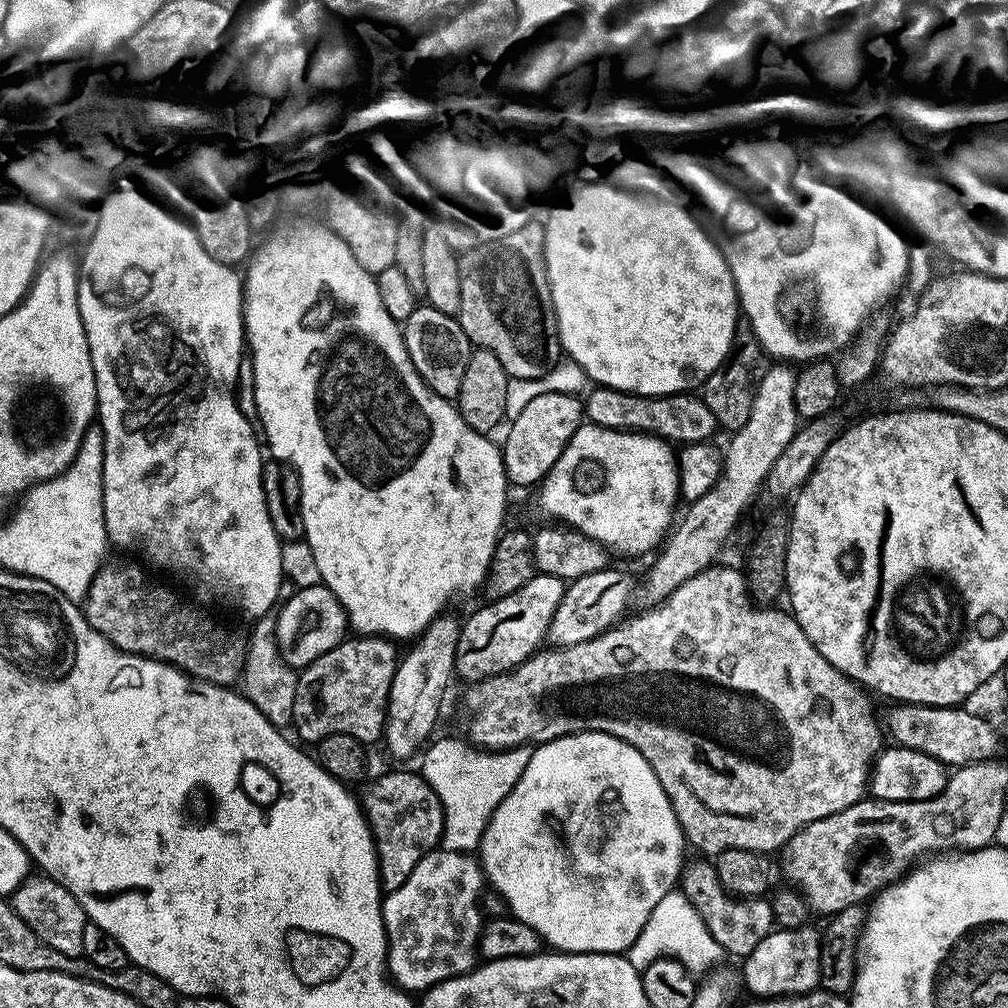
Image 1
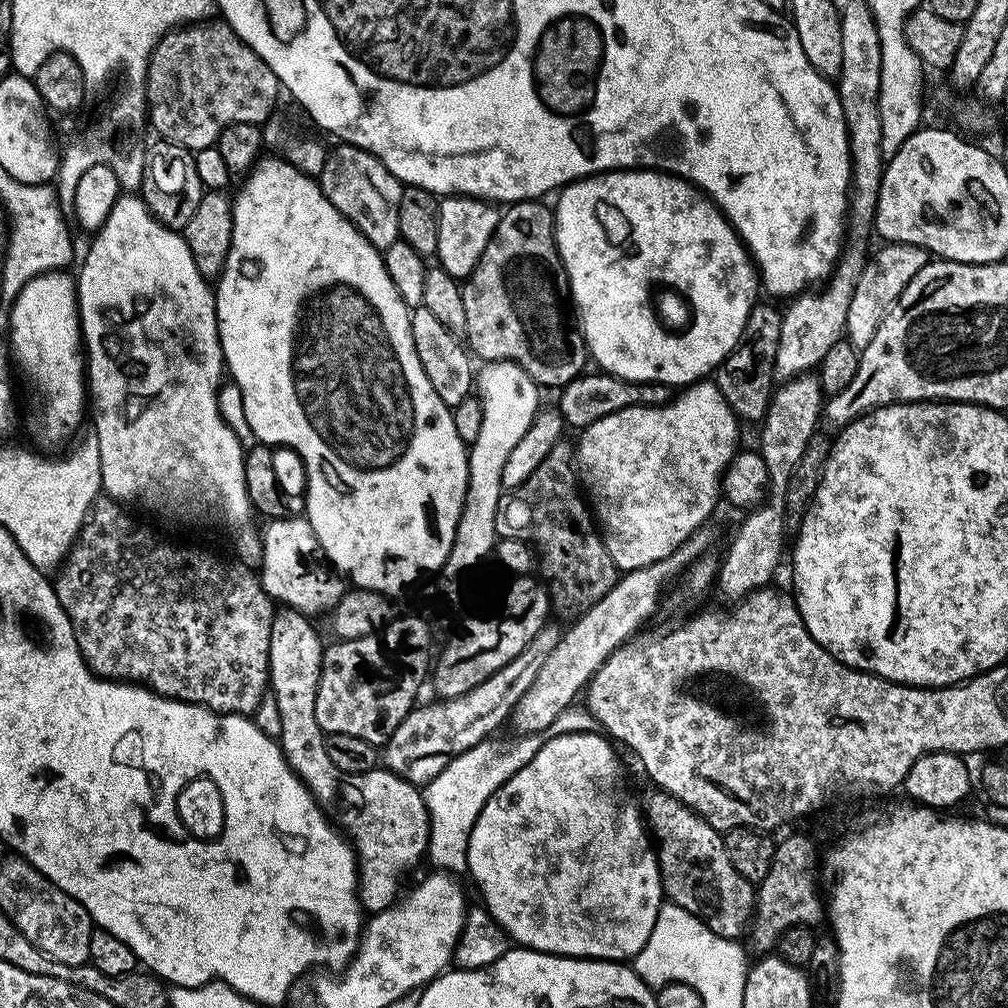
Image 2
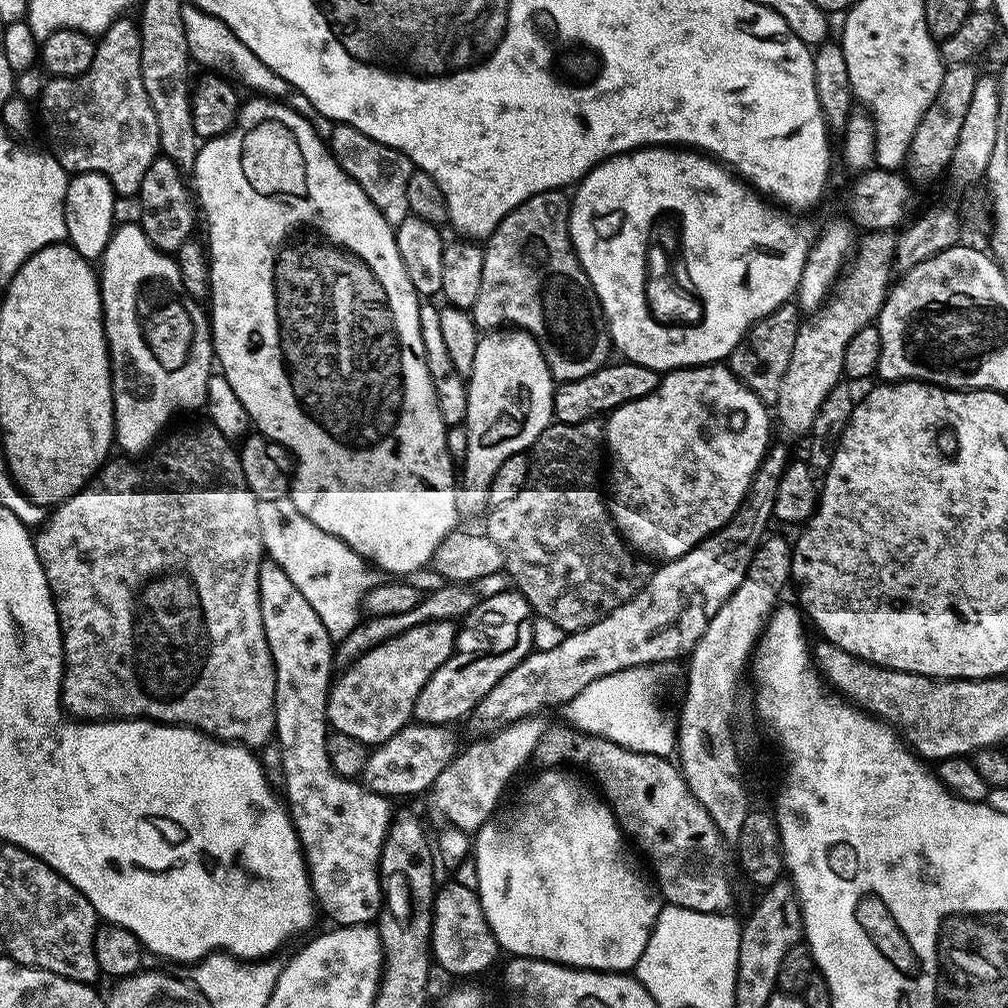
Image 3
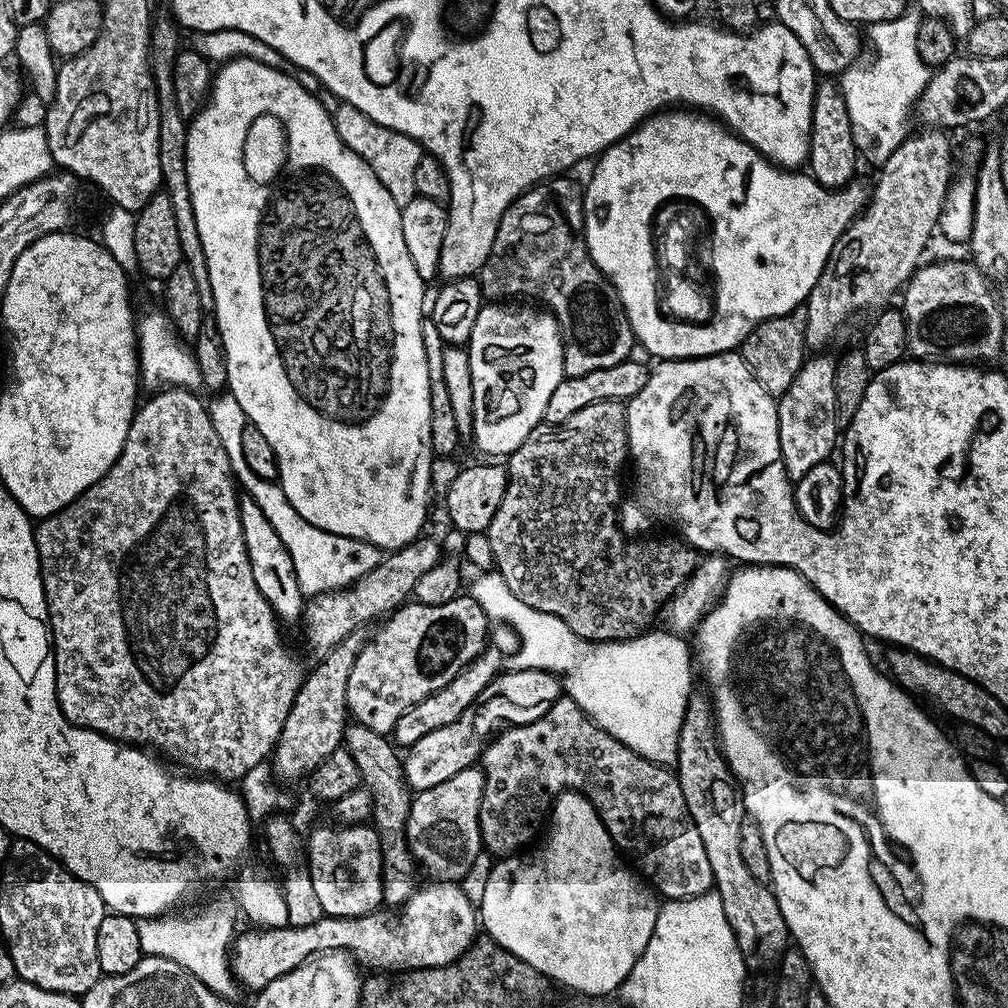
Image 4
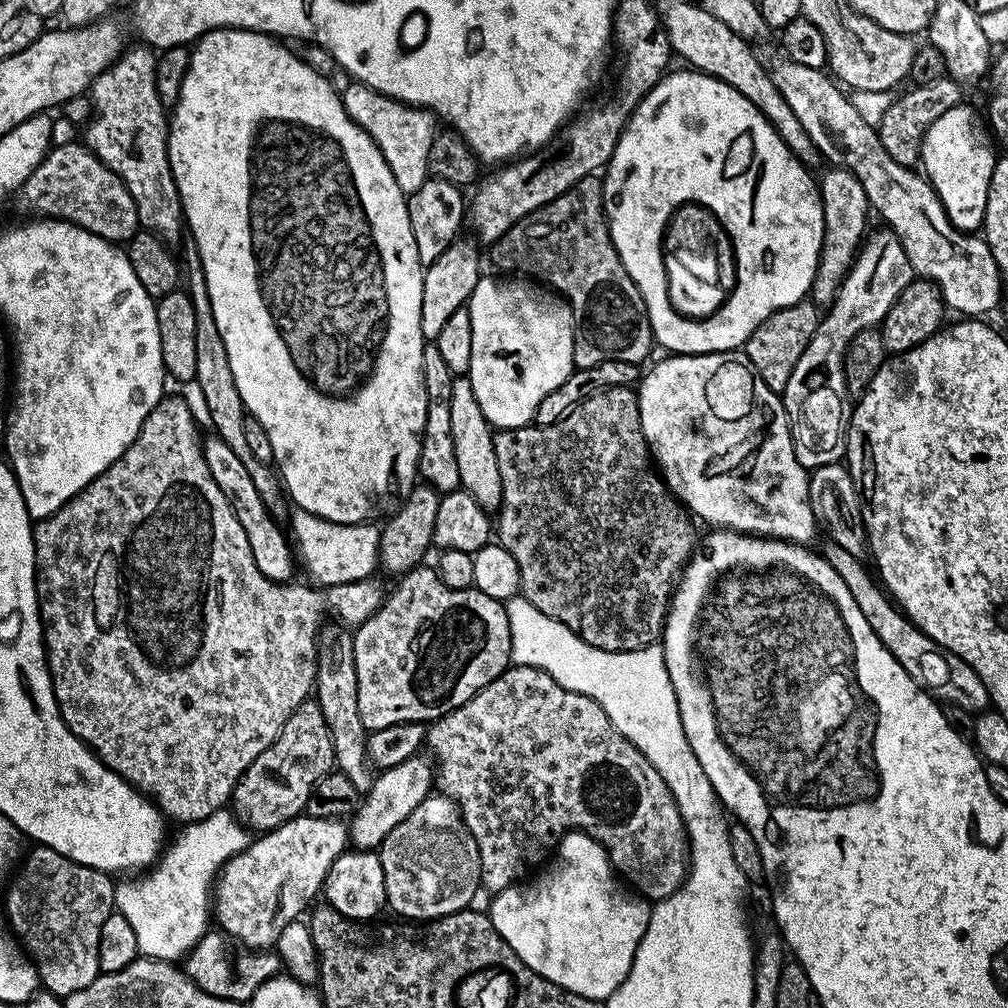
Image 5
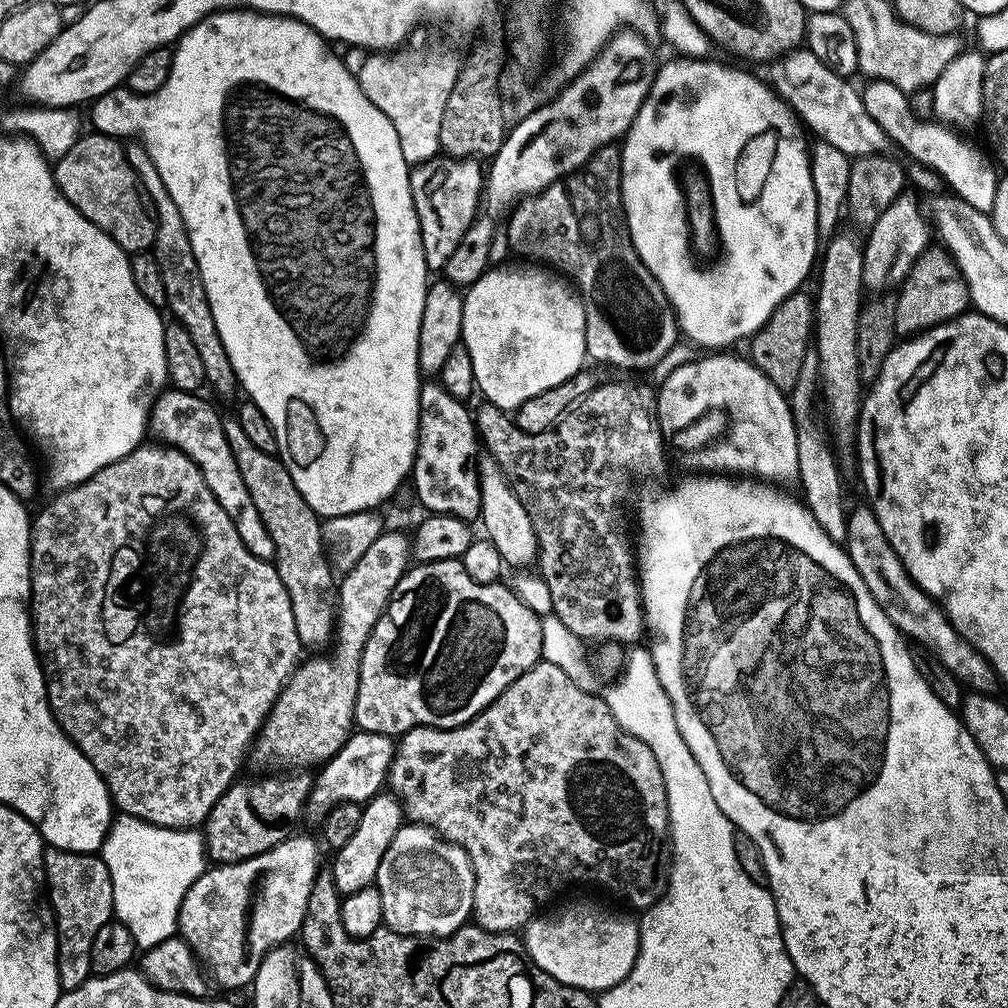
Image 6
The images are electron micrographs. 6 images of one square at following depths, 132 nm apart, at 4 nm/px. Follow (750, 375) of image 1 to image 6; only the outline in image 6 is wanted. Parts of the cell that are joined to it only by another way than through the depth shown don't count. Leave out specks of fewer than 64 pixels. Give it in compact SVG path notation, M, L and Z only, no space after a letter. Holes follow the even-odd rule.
M804 290L791 292L770 314L770 318L758 331L750 337L752 353L750 359L778 390L785 394L794 390L794 382L798 382L798 373L802 370L802 358L806 358L806 350L813 343L816 326L816 306L811 295Z

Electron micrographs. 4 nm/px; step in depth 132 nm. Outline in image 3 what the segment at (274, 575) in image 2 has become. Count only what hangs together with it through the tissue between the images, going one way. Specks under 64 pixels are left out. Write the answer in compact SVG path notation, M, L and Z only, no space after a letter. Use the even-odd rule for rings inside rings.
M291 497L257 501L258 526L267 557L286 572L306 602L321 618L334 642L344 639L360 621L365 594L382 582L382 576L352 547L314 526L294 506Z

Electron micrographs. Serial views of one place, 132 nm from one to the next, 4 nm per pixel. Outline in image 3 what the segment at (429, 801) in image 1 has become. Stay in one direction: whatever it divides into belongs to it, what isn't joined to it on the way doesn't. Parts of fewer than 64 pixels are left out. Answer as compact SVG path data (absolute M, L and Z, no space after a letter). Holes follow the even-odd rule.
M261 563L260 573L258 574L258 594L260 595L260 609L262 610L262 626L266 630L266 642L270 646L270 654L272 655L274 670L276 671L276 731L274 733L274 740L275 743L280 745L280 753L282 754L282 770L284 771L282 792L285 792L283 792L283 795L286 797L288 814L292 817L292 825L295 826L296 836L300 839L300 847L304 854L304 863L308 865L308 878L312 882L312 895L316 897L319 911L323 915L325 912L332 919L331 923L333 925L372 924L382 911L380 855L382 854L382 846L384 845L388 828L392 824L394 815L394 807L392 808L393 801L389 797L371 792L368 788L364 787L359 779L338 774L334 770L334 766L330 766L330 762L328 761L328 755L326 754L326 742L328 741L328 733L330 731L328 722L328 689L331 688L334 679L334 641L330 634L326 632L326 626L322 624L321 618L318 618L318 614L306 602L306 598L302 596L301 591L298 590L297 586L294 586L293 582L290 582L290 578L286 576L286 572L280 569L276 563Z

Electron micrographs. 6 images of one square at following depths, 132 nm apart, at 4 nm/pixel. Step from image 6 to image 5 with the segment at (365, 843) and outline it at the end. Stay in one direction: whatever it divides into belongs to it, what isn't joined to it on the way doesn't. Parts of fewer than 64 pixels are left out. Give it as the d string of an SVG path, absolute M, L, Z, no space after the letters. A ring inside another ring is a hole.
M417 754L411 756L406 762L402 762L393 768L385 768L373 779L368 792L363 793L360 806L356 809L350 820L350 844L356 850L376 850L381 842L413 812L429 796L434 788L434 764L427 755Z

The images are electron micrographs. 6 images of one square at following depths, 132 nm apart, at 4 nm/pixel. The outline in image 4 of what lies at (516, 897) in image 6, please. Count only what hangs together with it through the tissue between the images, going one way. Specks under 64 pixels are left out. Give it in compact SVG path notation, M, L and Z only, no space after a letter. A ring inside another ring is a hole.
M567 698L555 700L542 718L497 732L484 750L482 771L484 793L480 803L480 838L483 847L493 852L493 857L503 858L527 849L537 839L553 800L564 792L581 792L602 818L617 849L661 897L689 900L713 891L710 861L702 847L698 826L694 826L690 810L686 810L686 798L682 798L682 786L676 780L675 771L642 758L618 742L618 738L606 734L606 730L599 728L574 701Z

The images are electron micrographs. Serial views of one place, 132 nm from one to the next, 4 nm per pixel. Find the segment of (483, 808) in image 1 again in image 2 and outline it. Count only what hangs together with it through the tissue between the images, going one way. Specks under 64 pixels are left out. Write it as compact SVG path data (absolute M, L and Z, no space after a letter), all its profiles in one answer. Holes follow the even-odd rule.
M571 706L564 713L559 714L558 718L551 722L550 726L538 733L528 735L517 735L514 740L508 740L501 746L496 738L483 740L478 746L466 750L465 753L458 754L423 789L424 801L428 807L428 850L427 859L432 859L432 868L453 874L462 874L468 872L468 839L470 830L474 830L474 822L478 814L482 814L482 806L491 798L498 789L550 738L561 736L562 734L574 734L575 732L591 732L594 728L594 721L591 712L587 707Z

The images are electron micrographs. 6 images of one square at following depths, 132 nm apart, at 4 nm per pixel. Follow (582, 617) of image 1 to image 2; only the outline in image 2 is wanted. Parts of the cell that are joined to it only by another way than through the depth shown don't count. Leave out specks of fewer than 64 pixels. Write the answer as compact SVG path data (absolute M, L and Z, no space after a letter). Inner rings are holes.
M546 622L534 634L530 643L522 649L502 670L490 674L486 682L478 682L474 690L465 694L440 698L428 704L418 704L399 723L398 729L382 748L382 764L388 771L406 778L417 786L427 786L458 754L478 746L489 739L500 727L509 723L509 716L526 690L534 683L538 670L560 640L562 633L553 622Z

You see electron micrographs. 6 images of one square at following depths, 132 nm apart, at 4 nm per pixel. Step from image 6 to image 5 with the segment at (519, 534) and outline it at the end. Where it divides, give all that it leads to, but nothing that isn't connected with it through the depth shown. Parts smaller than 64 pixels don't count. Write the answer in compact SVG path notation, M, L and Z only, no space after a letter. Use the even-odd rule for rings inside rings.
M466 376L453 379L450 398L450 423L453 426L454 454L457 455L461 489L471 494L485 512L492 514L503 504L502 474L498 474L498 458L494 454L494 429L482 414L474 386Z

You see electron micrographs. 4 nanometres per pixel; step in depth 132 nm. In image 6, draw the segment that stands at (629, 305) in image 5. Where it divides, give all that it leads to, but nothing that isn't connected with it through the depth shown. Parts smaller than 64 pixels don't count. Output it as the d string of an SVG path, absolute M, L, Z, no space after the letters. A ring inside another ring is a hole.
M609 146L598 150L586 161L583 168L578 169L576 172L571 172L571 174L564 176L558 182L554 182L549 188L539 192L537 196L530 196L526 200L521 200L507 217L507 224L508 244L518 255L533 256L536 259L533 261L543 262L545 265L559 270L565 277L573 278L572 276L576 276L574 284L578 289L580 299L584 301L584 313L586 314L586 356L589 361L597 360L600 364L614 364L618 368L644 368L644 370L648 370L676 344L678 341L676 311L673 310L672 303L666 298L664 285L656 281L654 274L650 274L650 270L642 262L638 250L634 250L634 242L628 233L628 223L624 221L624 203L620 197L619 147Z

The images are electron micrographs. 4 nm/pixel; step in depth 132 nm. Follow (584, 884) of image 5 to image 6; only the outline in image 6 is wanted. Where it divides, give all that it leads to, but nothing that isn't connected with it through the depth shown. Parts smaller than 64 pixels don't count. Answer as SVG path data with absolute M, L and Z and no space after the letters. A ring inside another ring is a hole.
M572 904L553 916L537 914L522 929L524 949L541 970L558 982L571 988L580 988L589 994L607 992L608 989L618 986L618 982L622 982L626 974L630 974L640 949L640 921L631 911L623 911L599 908L596 904Z

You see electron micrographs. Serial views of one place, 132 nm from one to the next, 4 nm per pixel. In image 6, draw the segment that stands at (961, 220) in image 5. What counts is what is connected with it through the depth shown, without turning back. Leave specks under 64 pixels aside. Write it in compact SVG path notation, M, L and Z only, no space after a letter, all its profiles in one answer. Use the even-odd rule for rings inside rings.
M875 78L869 79L867 83L868 89L864 88L862 92L866 110L877 118L888 116L886 131L891 143L896 148L900 147L909 156L909 161L924 164L936 171L943 183L948 188L952 187L949 189L961 200L974 206L974 210L991 213L998 171L996 172L997 165L990 159L989 153L975 152L970 141L963 140L959 131L949 128L946 124L919 120L910 110L908 93L898 86Z

